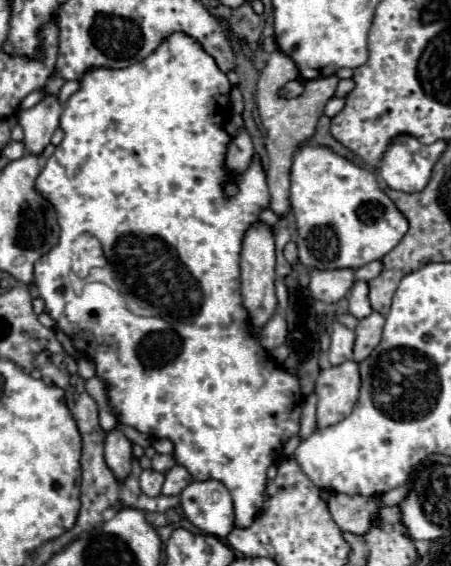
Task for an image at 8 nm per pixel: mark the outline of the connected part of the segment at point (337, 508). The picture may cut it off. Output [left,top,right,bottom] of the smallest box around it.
[327,493,379,535]

